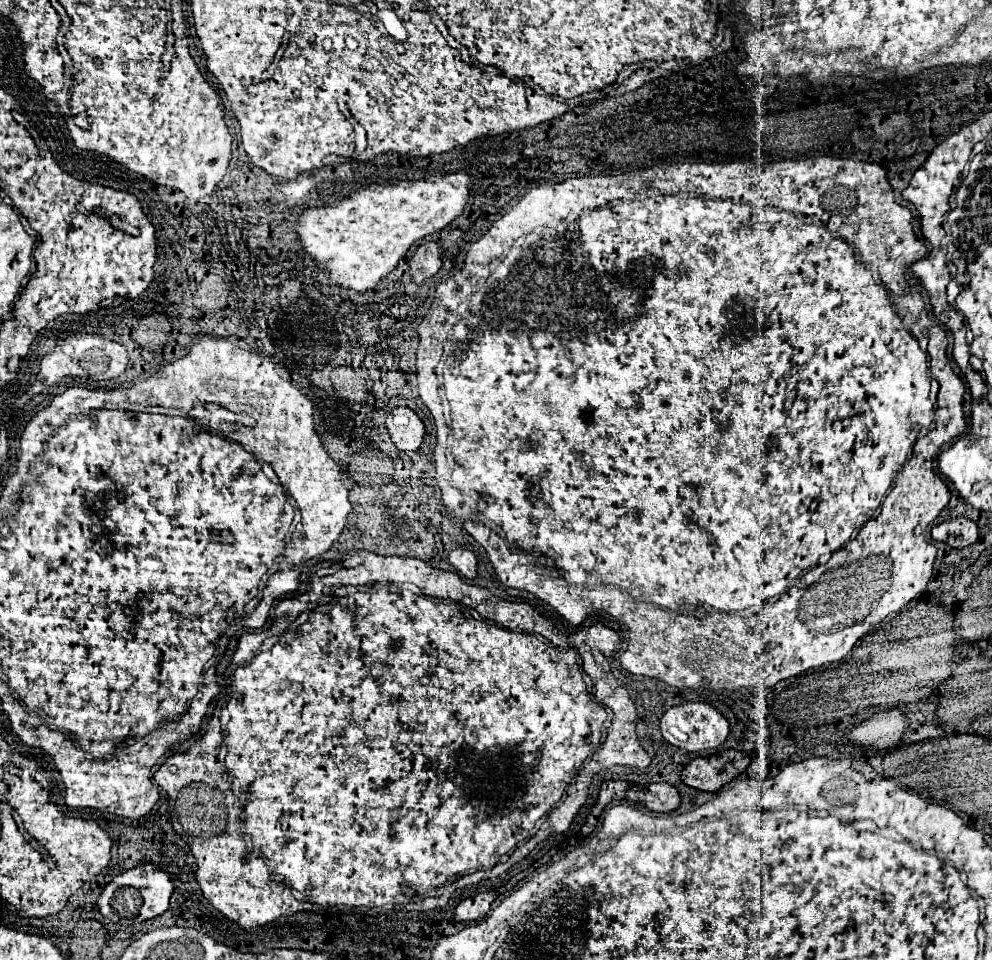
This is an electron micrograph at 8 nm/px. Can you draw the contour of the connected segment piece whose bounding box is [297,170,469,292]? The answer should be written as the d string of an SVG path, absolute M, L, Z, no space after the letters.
M467 172L447 176L429 176L417 182L395 182L389 186L371 184L335 206L305 210L299 218L297 232L303 248L321 268L327 268L333 284L355 292L373 290L405 256L409 246L441 228L463 212L469 196Z

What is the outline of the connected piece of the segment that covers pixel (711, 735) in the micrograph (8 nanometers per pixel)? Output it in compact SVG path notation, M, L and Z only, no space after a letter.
M685 702L685 704L673 706L661 716L659 724L661 724L663 738L669 744L673 744L677 748L683 748L687 752L719 748L729 736L729 722L727 722L727 718L715 706L711 706L707 702Z

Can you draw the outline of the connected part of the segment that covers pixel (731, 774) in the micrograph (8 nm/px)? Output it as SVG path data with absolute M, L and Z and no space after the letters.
M727 750L723 754L713 754L709 758L691 760L681 780L703 792L717 792L721 786L729 784L733 778L743 774L751 766L751 758L739 750Z

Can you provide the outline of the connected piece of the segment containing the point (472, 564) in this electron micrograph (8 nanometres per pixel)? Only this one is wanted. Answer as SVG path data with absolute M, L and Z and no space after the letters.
M457 548L449 554L449 564L465 578L473 578L475 572L477 572L477 558L471 550L463 550L463 548Z

